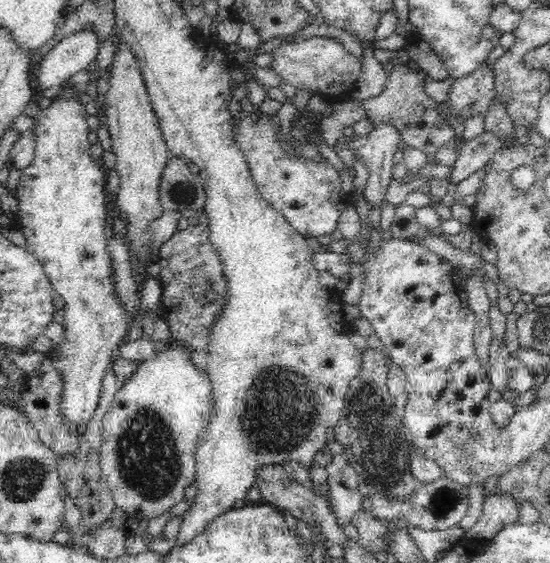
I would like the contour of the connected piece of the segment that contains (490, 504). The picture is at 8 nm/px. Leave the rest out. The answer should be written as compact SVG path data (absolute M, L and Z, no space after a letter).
M497 495L484 498L481 516L465 531L467 538L492 539L506 523L516 523L519 505L513 495Z

